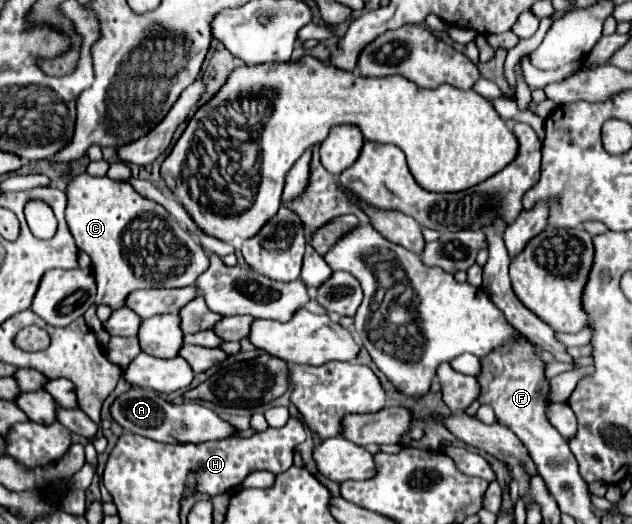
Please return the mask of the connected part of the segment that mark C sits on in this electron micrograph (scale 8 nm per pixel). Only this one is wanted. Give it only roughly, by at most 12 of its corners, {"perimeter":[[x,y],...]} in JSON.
{"perimeter":[[68,180],[96,304],[192,286],[208,256],[128,182]]}

